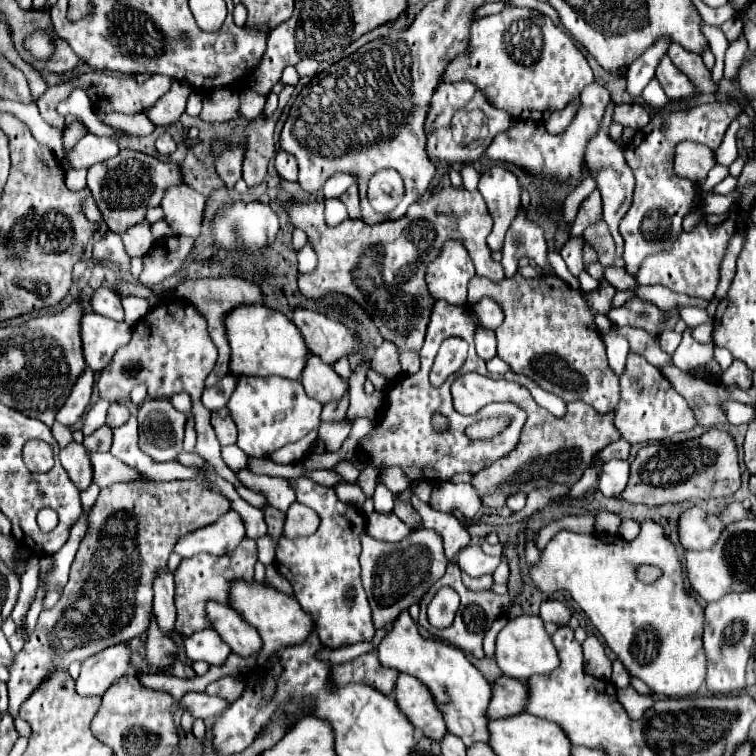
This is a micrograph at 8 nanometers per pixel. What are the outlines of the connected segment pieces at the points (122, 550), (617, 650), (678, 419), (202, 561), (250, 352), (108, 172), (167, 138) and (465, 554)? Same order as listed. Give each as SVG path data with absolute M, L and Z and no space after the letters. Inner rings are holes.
M141 481L141 483L115 483L101 489L97 503L91 509L89 529L79 545L75 561L71 565L69 583L63 589L61 601L53 609L43 609L39 623L31 639L27 639L21 653L17 653L9 667L9 715L17 717L21 703L53 673L67 671L73 661L85 661L87 657L125 643L149 627L153 607L153 581L159 571L167 569L167 559L173 553L175 543L201 527L215 523L225 511L229 511L229 499L209 489L201 481Z
M657 521L641 523L641 533L633 541L625 541L623 537L609 533L581 535L573 531L559 531L543 549L539 565L531 567L531 577L535 581L535 587L539 587L547 595L553 595L553 591L569 591L573 601L587 613L591 623L603 635L607 647L625 665L629 675L639 677L651 689L653 697L691 697L705 683L707 657L701 641L703 607L691 593L687 593L677 549ZM641 565L655 565L663 569L661 579L653 585L641 583L635 575L637 567ZM695 607L699 607L699 613L689 613Z
M629 353L625 371L621 375L621 403L615 411L615 427L621 433L621 439L631 445L637 443L661 442L669 439L675 433L689 431L697 425L695 415L687 401L675 391L663 373L647 363L641 355Z
M249 537L233 553L227 553L221 557L199 553L195 557L183 559L177 571L173 573L175 575L175 607L177 607L175 631L183 637L189 637L197 631L209 629L211 621L205 611L207 601L219 601L219 603L229 605L231 583L233 581L253 581L255 563L257 563L257 543Z
M241 305L233 309L227 319L227 339L231 345L231 373L251 377L285 377L299 381L307 363L309 349L297 325L283 313L265 305Z
M131 149L119 151L119 155L115 155L105 163L95 163L87 175L87 187L91 189L97 207L107 221L107 227L115 233L125 233L129 227L143 223L147 209L157 207L165 191L181 183L183 173L177 163L165 163L157 157Z
M169 133L159 135L159 137L157 137L157 141L155 141L155 147L157 147L157 151L159 151L161 155L173 153L173 151L177 149L177 145L175 145L175 141L173 141L173 137L171 137Z
M471 543L469 547L465 547L459 557L457 557L457 563L459 567L471 575L471 577L481 577L485 573L493 573L497 563L499 563L499 557L491 557L491 555L485 555L481 551L481 547L477 543Z

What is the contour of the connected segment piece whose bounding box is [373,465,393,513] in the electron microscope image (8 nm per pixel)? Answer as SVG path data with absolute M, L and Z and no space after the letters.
M383 465L377 469L377 485L375 485L375 495L373 495L373 501L375 501L375 511L381 511L381 513L391 513L393 511L393 493L381 483L381 473L383 473Z

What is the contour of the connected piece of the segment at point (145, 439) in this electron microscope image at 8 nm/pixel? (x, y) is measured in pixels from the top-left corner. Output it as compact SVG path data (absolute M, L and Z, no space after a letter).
M145 399L139 405L139 447L155 461L173 461L183 449L183 429L187 415L177 411L169 399Z

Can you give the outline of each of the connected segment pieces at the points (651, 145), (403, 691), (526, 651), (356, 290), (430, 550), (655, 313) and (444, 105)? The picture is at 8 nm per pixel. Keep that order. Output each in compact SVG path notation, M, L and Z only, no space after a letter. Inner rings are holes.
M735 99L685 107L679 111L665 109L653 115L649 125L639 129L633 135L633 139L625 143L623 147L625 161L635 175L633 203L619 225L619 233L625 241L623 259L625 259L627 273L635 275L645 255L669 249L673 245L673 239L677 239L677 235L683 231L681 227L683 217L697 205L699 196L696 193L695 184L673 173L673 155L675 155L677 143L695 141L714 150L723 141L723 135L729 123L737 119L741 113L743 113L743 105Z
M401 673L397 679L395 697L399 709L425 737L441 741L447 735L443 713L437 709L431 691L417 677Z
M521 615L521 617L509 619L509 623L501 629L497 637L495 659L499 669L507 677L515 677L519 681L527 681L531 675L537 675L537 673L551 673L553 669L559 667L557 649L553 647L551 635L547 635L543 627L543 619L537 615Z
M445 187L433 195L429 199L433 209L427 211L427 219L435 219L433 225L421 225L421 201L413 203L407 209L407 215L393 223L387 221L379 225L367 225L363 221L345 219L339 227L327 227L323 221L323 201L299 205L289 201L291 195L285 191L279 191L277 199L287 205L289 221L307 233L309 243L319 257L319 265L313 273L299 275L299 291L313 301L321 301L329 293L341 293L349 297L365 309L365 313L377 325L381 337L397 345L399 351L419 351L423 345L429 317L435 305L435 299L427 289L425 273L427 265L439 257L445 241L461 239L479 277L487 277L495 283L505 279L501 263L495 263L491 259L491 251L487 249L485 239L491 233L493 219L481 193L477 191L471 193L467 189Z
M429 529L413 531L399 543L379 541L365 533L361 539L361 545L363 545L363 551L359 557L361 579L373 609L375 629L389 627L401 611L421 601L423 595L429 591L429 587L445 575L447 559L443 553L441 537L435 531L429 531Z
M629 299L625 305L621 305L619 309L611 309L611 313L607 315L617 327L623 325L631 325L631 327L641 327L651 335L659 335L665 329L673 329L675 323L679 321L679 313L675 311L673 319L669 319L669 323L661 323L661 315L663 311L657 309L655 305L641 301L641 299Z
M441 83L431 99L431 111L427 119L427 151L431 157L449 165L473 165L485 155L493 137L509 131L515 123L517 121L507 111L495 107L473 83ZM453 117L459 117L459 123L455 121L455 131Z

